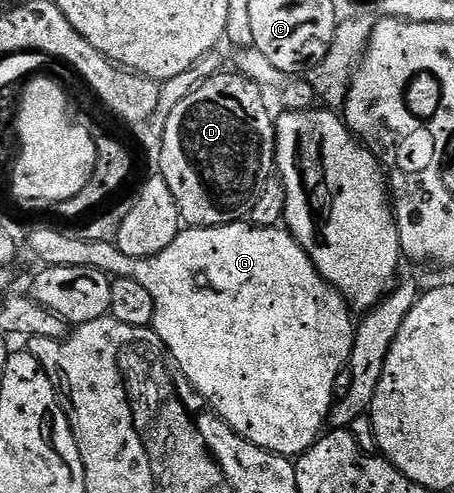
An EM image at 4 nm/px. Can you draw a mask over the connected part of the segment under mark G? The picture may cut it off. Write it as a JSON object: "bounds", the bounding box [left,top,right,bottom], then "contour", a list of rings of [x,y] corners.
{"bounds":[28,220,356,460],"contour":[[[246,220],[223,226],[196,226],[183,229],[178,233],[176,240],[172,240],[172,244],[168,244],[168,248],[164,248],[164,252],[151,258],[133,258],[132,256],[124,256],[124,252],[120,252],[120,248],[114,242],[88,240],[84,236],[73,238],[72,235],[65,234],[62,230],[41,226],[31,229],[28,237],[30,237],[30,250],[42,261],[43,267],[97,268],[98,270],[107,270],[114,276],[133,276],[152,295],[152,304],[154,305],[152,329],[158,333],[160,340],[174,358],[174,363],[182,369],[182,375],[193,384],[198,395],[210,405],[211,410],[219,418],[223,418],[244,440],[248,440],[273,454],[282,454],[291,460],[297,459],[298,455],[303,454],[309,446],[318,441],[330,417],[330,408],[336,401],[334,392],[336,376],[340,376],[340,372],[350,365],[350,353],[356,333],[356,318],[353,318],[355,315],[352,313],[351,307],[347,306],[342,293],[323,280],[320,272],[312,264],[312,260],[304,252],[304,248],[300,248],[300,244],[290,235],[289,230],[281,225],[251,226]]]}

